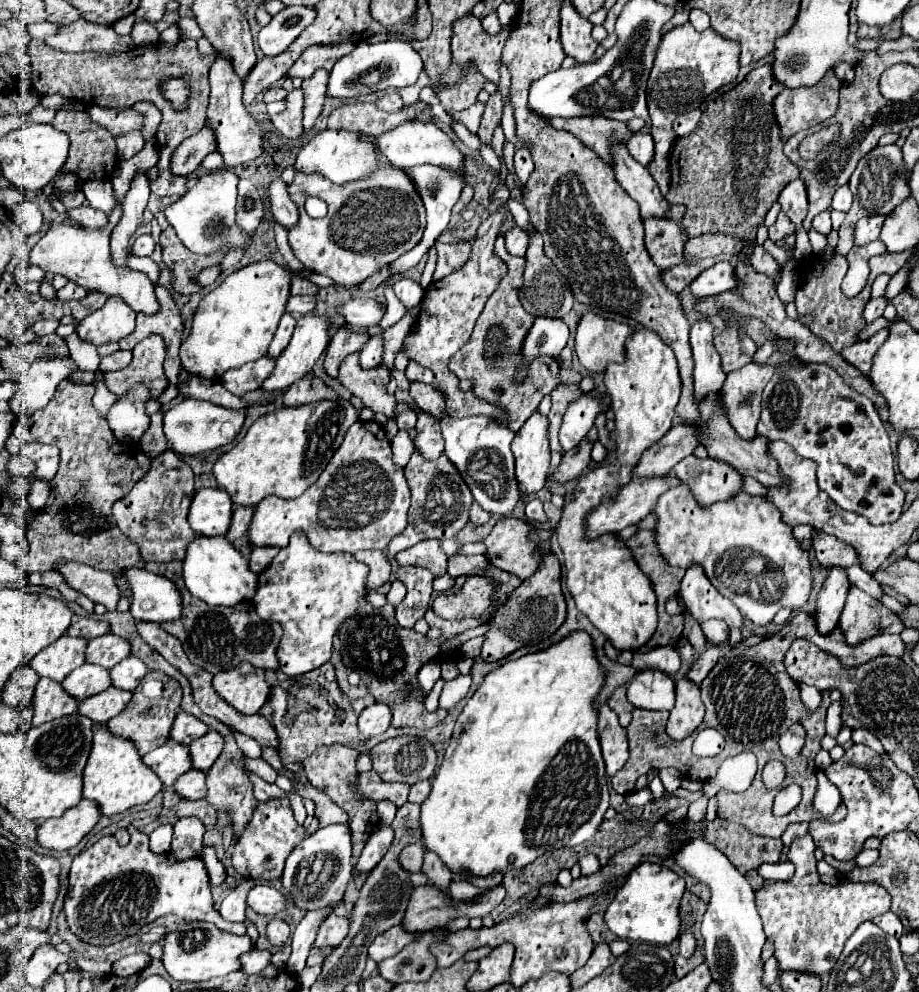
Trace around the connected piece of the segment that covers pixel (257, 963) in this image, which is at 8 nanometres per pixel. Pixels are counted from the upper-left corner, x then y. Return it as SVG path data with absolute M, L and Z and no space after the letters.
M260 949L248 951L248 953L244 953L244 957L240 957L240 971L248 973L248 975L260 973L268 965L270 957L272 955L268 951L260 951Z

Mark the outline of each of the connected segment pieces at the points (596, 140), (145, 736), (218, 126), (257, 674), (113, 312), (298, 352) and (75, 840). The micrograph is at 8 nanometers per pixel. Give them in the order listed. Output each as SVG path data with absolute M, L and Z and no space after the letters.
M552 117L548 119L548 125L554 129L564 129L570 131L574 137L578 137L584 145L590 149L596 149L596 153L608 163L610 159L610 137L620 137L624 143L632 135L622 121L612 121L604 117L570 117L570 119L560 119Z
M150 671L150 673L146 673L146 677L142 679L138 687L132 691L132 699L124 707L124 711L120 715L116 715L112 721L108 721L106 727L112 735L130 739L136 745L138 753L146 755L152 749L156 749L168 741L170 727L174 723L176 713L180 711L180 701L182 701L182 687L176 685L176 681L170 679L168 675L164 675L162 671Z
M216 57L210 69L210 107L208 107L208 127L214 129L216 149L222 153L226 167L236 167L248 161L254 161L262 155L262 137L264 131L258 129L258 121L242 103L242 81L234 73L232 65L224 57Z
M240 669L222 671L214 675L212 687L228 705L244 715L258 713L270 695L262 669L252 669L250 673L242 673Z
M110 297L102 309L76 323L76 333L82 341L100 347L110 341L124 339L128 333L133 332L135 325L136 313L124 305L122 299Z
M304 315L298 319L296 331L292 335L290 345L282 351L282 355L276 359L274 371L270 373L270 377L260 385L260 389L264 389L266 393L272 391L280 391L280 389L288 389L292 383L296 383L298 379L302 379L304 375L308 375L314 367L314 363L318 361L320 355L324 355L326 347L328 347L328 319L326 317L312 317L312 315Z
M82 799L76 807L68 809L62 817L44 821L36 829L36 841L44 849L66 851L76 847L98 823L100 809L96 803Z

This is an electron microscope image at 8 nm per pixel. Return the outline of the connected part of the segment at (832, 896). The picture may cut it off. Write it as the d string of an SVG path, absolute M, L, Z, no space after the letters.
M810 835L796 837L788 849L788 859L796 865L792 881L766 881L756 893L756 905L766 937L776 945L774 957L780 961L780 969L826 975L832 971L846 939L856 931L856 927L890 909L890 895L884 893L884 889L876 883L844 883L838 887L824 885L816 871L814 849L816 847Z

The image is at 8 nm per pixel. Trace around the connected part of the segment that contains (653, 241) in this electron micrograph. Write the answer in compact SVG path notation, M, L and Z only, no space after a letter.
M646 217L646 249L652 261L664 271L674 265L684 263L684 245L686 233L684 229L670 217Z

